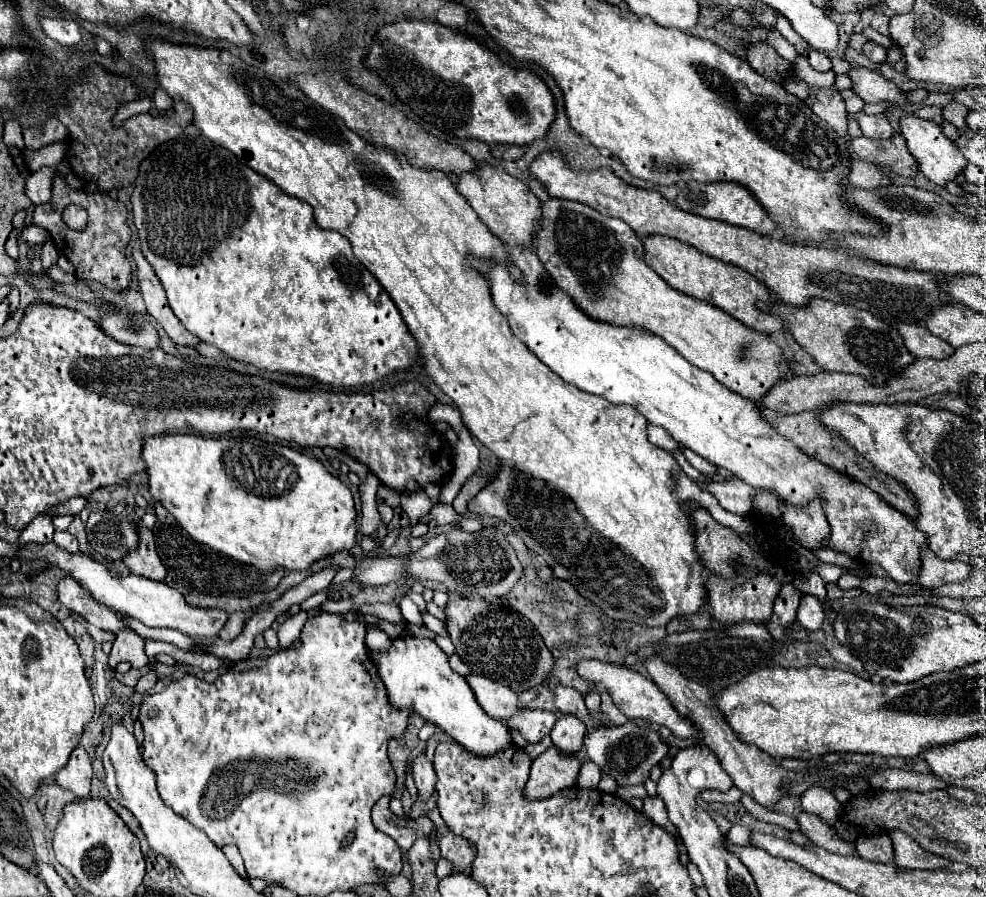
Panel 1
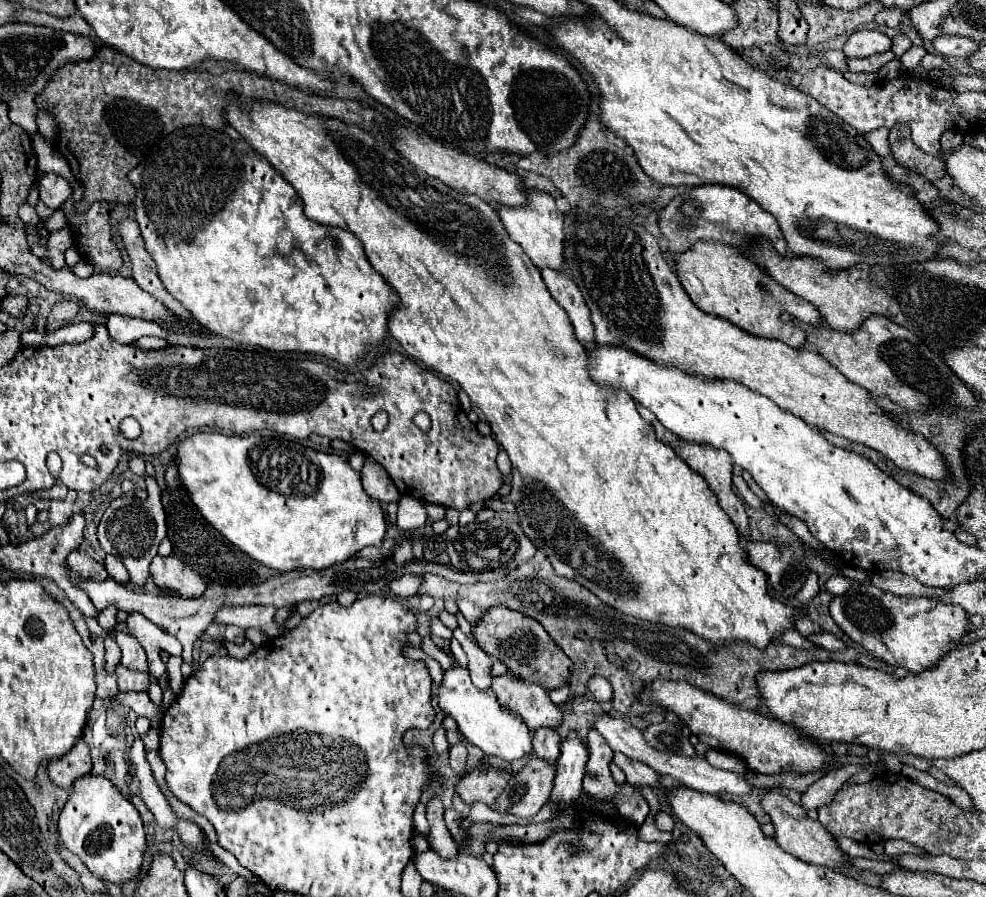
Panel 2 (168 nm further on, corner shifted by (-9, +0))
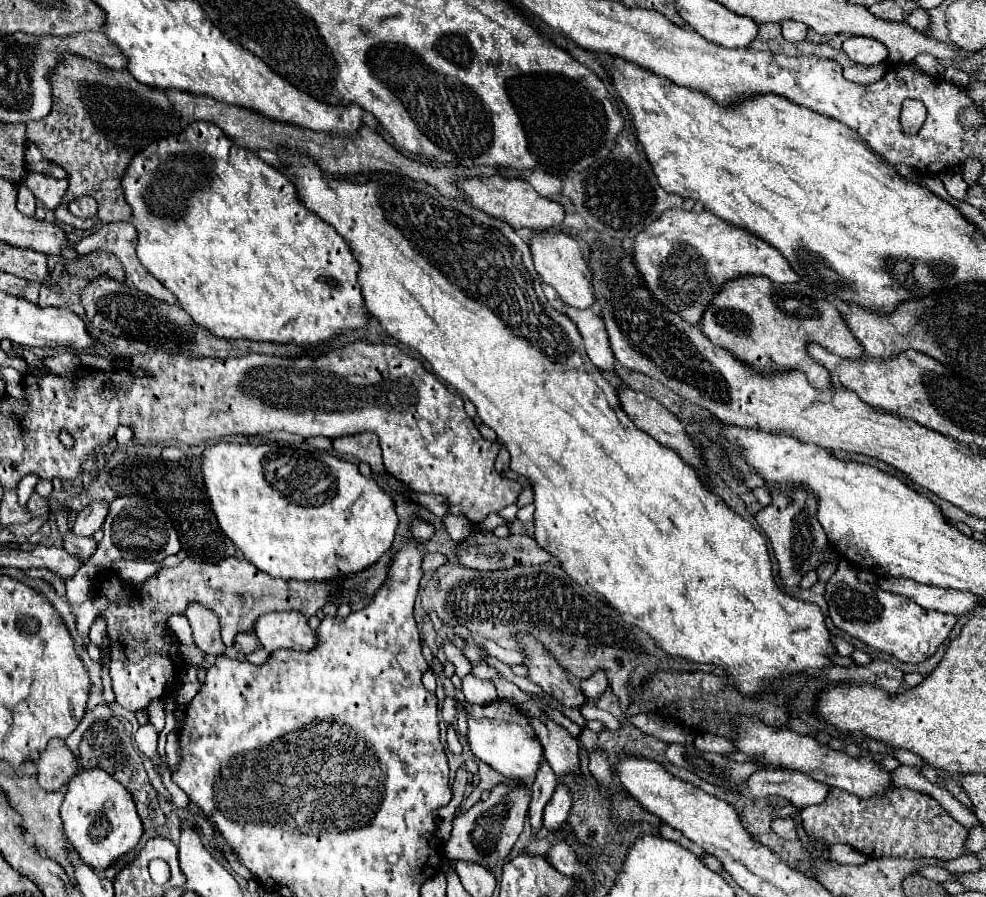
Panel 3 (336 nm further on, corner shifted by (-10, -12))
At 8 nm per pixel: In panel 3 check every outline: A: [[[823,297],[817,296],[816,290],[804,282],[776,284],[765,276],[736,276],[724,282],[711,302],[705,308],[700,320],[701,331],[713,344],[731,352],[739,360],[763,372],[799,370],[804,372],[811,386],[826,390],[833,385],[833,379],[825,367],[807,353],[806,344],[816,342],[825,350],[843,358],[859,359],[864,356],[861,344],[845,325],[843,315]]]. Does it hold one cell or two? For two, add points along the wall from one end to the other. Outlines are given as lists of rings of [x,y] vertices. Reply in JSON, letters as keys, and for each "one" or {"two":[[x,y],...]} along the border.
{"A":"one"}

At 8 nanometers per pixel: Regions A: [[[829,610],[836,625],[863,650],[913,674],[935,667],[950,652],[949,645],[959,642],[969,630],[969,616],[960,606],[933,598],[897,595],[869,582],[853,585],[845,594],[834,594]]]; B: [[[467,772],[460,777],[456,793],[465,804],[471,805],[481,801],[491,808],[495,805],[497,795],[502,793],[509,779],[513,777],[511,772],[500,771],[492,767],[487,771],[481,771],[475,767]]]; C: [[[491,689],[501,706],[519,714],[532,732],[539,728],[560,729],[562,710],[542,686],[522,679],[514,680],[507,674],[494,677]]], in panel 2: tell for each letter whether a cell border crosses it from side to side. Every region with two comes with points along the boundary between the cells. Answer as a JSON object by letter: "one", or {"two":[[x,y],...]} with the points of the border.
{"A":"one","B":"one","C":"one"}

